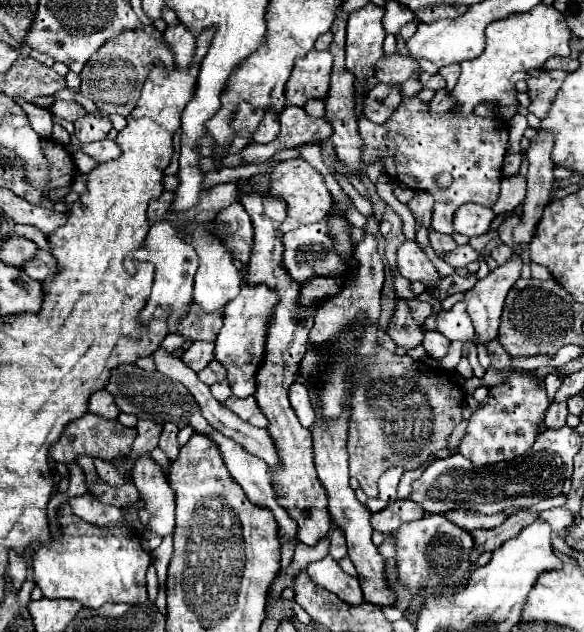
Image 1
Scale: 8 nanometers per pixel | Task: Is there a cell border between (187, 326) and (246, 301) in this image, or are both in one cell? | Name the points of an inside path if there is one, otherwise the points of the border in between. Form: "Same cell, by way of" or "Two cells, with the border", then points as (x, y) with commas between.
Two cells, with the border (215, 342), (218, 333), (220, 333), (220, 329), (222, 329), (222, 327), (224, 326), (223, 308)

